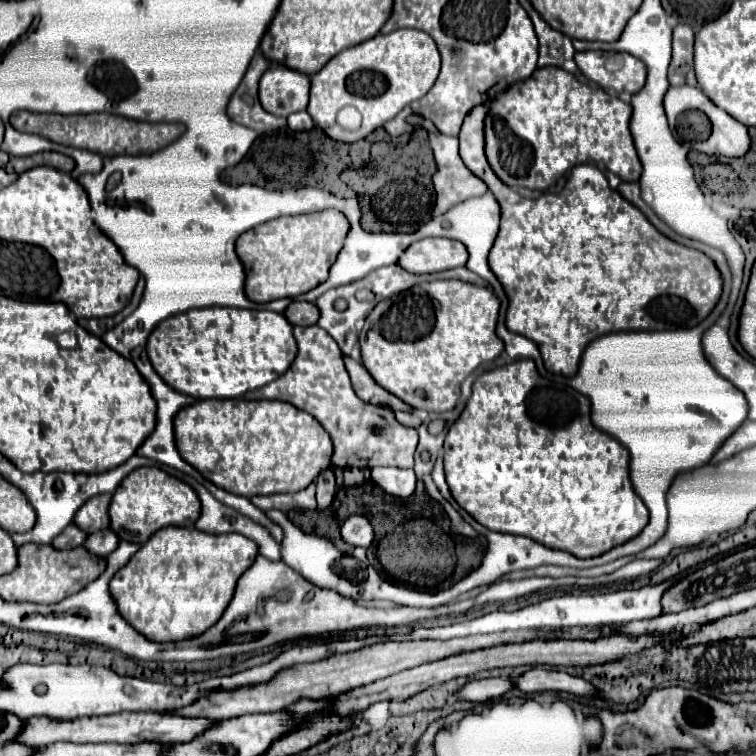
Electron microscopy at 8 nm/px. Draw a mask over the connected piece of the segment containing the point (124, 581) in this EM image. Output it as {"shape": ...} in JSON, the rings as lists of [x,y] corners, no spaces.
{"shape":[[[160,528],[110,580],[120,614],[148,640],[176,642],[212,628],[234,596],[238,578],[258,556],[256,542],[240,534]]]}

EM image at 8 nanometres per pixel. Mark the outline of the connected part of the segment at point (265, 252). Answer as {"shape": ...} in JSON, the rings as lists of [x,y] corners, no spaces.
{"shape":[[[340,210],[284,216],[244,232],[236,240],[236,254],[246,270],[246,296],[252,302],[292,298],[320,286],[344,246],[350,224]]]}

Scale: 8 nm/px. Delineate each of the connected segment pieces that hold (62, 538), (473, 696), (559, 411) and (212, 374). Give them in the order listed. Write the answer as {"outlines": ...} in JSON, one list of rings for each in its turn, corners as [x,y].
{"outlines":[[[[70,524],[68,528],[64,528],[64,532],[60,536],[56,536],[52,546],[56,546],[56,548],[78,548],[84,544],[86,536],[88,534],[82,532],[76,524]]],[[[508,678],[474,680],[474,682],[468,682],[468,684],[458,692],[458,696],[460,696],[462,700],[468,700],[468,702],[486,702],[486,700],[504,696],[504,694],[510,692],[512,688],[514,688],[514,682],[508,680]]],[[[514,360],[512,364],[500,366],[496,370],[488,370],[480,374],[472,386],[472,396],[466,404],[466,410],[462,416],[452,424],[448,430],[446,442],[444,442],[444,470],[446,470],[446,480],[450,486],[450,492],[454,500],[474,516],[476,522],[486,526],[488,530],[498,530],[498,532],[508,532],[508,534],[524,534],[526,538],[532,538],[540,544],[546,544],[548,548],[558,548],[574,554],[576,558],[592,558],[600,556],[634,536],[642,532],[642,528],[650,520],[650,512],[640,500],[640,496],[634,492],[630,478],[628,478],[628,450],[622,448],[620,442],[616,442],[610,434],[598,430],[592,420],[590,420],[590,400],[576,392],[572,386],[562,384],[562,382],[552,382],[544,376],[538,374],[534,360]]],[[[202,308],[162,320],[148,338],[148,356],[174,390],[202,398],[238,398],[284,374],[296,358],[292,324],[272,310]]]]}

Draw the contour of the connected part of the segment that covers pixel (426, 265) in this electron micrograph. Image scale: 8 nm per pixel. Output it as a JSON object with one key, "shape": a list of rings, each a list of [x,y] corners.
{"shape":[[[424,238],[414,242],[398,264],[412,274],[442,272],[464,266],[468,262],[468,250],[462,242],[450,238]]]}

